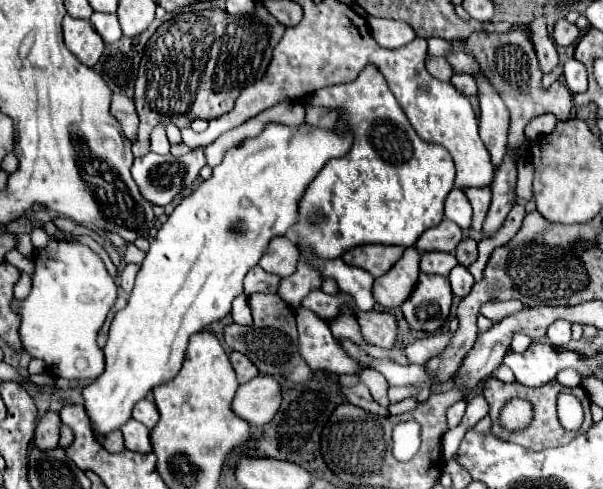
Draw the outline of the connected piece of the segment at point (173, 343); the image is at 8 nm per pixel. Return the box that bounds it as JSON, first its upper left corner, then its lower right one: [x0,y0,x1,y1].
[83,122,349,434]

